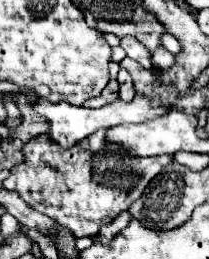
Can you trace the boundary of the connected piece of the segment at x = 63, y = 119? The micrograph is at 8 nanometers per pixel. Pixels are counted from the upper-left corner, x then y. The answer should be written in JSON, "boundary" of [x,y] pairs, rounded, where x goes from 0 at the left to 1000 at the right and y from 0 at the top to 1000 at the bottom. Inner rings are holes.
{"boundary":[[[646,371],[636,394],[579,394],[579,386],[550,386],[512,409],[483,409],[483,417],[407,417],[407,409],[340,409],[340,402],[244,402],[225,386],[177,386],[158,394],[158,425],[206,448],[225,471],[234,471],[234,517],[244,517],[244,541],[292,556],[301,571],[340,571],[349,556],[368,556],[378,541],[416,533],[426,517],[483,502],[483,494],[531,494],[531,486],[560,486],[560,479],[598,479],[598,471],[694,471],[694,463],[722,463],[761,440],[789,440],[789,409],[799,402],[761,402],[742,386],[713,386],[694,371]]]}

